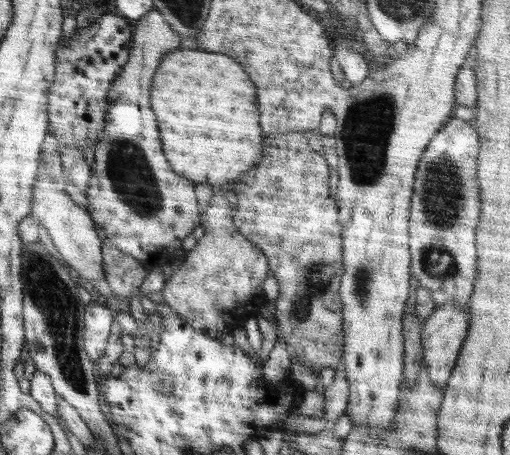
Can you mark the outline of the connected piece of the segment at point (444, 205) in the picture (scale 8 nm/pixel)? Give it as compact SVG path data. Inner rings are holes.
M453 117L428 144L421 176L417 176L417 200L413 200L413 276L430 291L437 307L455 301L466 311L477 274L475 228L481 214L477 186L479 133L469 122Z

